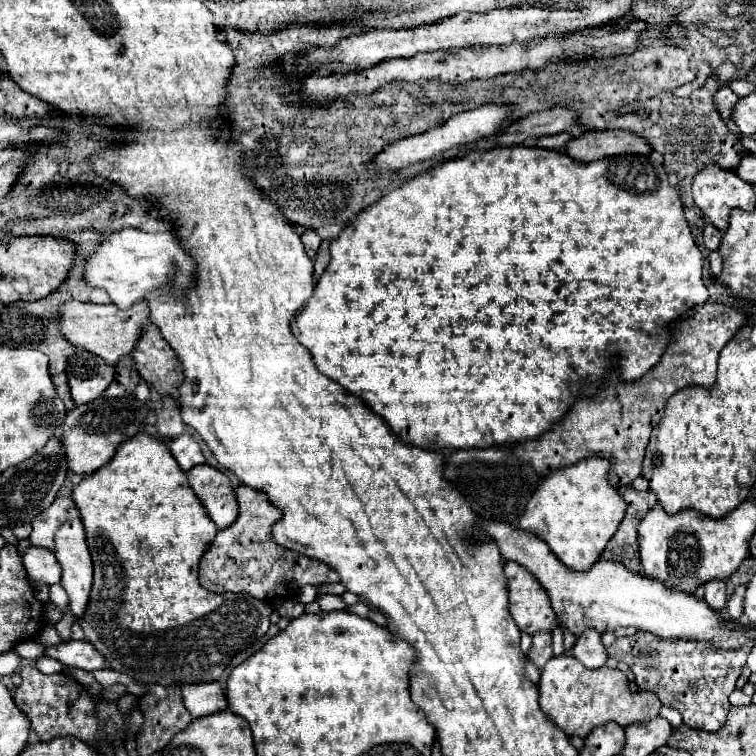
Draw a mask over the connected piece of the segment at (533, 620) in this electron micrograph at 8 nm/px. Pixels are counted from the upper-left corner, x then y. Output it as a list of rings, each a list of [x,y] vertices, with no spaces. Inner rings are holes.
[[[512,561],[504,563],[504,575],[508,581],[510,615],[520,631],[534,635],[538,631],[552,631],[558,627],[556,613],[550,607],[546,591],[524,567]]]

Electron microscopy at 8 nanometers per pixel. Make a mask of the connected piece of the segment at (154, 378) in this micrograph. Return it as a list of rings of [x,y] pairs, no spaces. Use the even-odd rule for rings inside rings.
[[[152,323],[142,329],[142,335],[130,355],[134,357],[140,377],[158,393],[170,395],[176,391],[182,381],[182,369],[176,363],[176,355],[168,349],[160,331]]]

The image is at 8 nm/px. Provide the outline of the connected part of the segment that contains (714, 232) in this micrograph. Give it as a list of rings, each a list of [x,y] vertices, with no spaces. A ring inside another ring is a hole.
[[[706,223],[702,235],[704,235],[704,247],[708,251],[716,251],[718,245],[720,245],[720,241],[722,241],[722,231],[716,229],[712,223]]]

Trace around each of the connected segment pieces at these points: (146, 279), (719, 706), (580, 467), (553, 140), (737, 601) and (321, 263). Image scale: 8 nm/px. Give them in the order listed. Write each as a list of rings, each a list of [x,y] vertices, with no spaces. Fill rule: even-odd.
[[[120,229],[100,241],[96,251],[84,265],[82,277],[86,285],[104,289],[110,297],[110,303],[118,305],[120,309],[128,309],[132,303],[142,301],[148,291],[158,289],[158,285],[172,283],[172,287],[178,291],[188,289],[194,279],[192,269],[192,257],[176,241],[176,235],[172,231],[146,233],[140,229]]]
[[[638,631],[632,637],[616,639],[608,647],[608,655],[624,661],[634,673],[634,681],[640,691],[652,691],[658,695],[662,705],[674,707],[682,713],[684,723],[692,729],[716,733],[722,729],[730,703],[728,695],[734,691],[736,679],[746,665],[746,651],[724,651],[698,641],[664,641],[650,633]],[[696,675],[696,677],[690,677]],[[686,691],[690,695],[686,695]]]
[[[590,457],[550,473],[528,501],[526,511],[520,517],[520,529],[546,541],[566,567],[574,571],[590,569],[590,565],[600,559],[626,513],[626,503],[618,489],[610,485],[608,473],[610,461],[600,457]]]
[[[558,133],[556,135],[543,136],[536,140],[535,145],[537,147],[564,150],[566,143],[572,138],[572,135],[568,133]]]
[[[738,585],[732,593],[732,597],[728,599],[726,603],[726,613],[732,621],[738,621],[742,617],[742,607],[744,607],[744,593],[746,593],[746,587],[744,585]]]
[[[326,239],[326,241],[320,245],[320,251],[318,251],[316,259],[314,259],[314,277],[316,277],[316,279],[324,273],[326,265],[328,265],[328,245],[330,245],[330,241]]]

